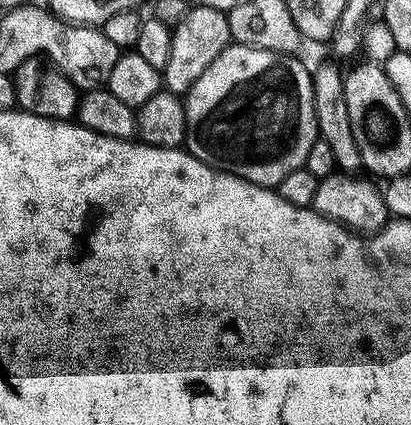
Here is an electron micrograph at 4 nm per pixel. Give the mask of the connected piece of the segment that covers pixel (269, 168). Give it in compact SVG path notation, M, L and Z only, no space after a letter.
M229 44L184 98L188 153L202 164L269 188L279 187L290 172L301 169L318 131L312 70L298 59L266 48Z

